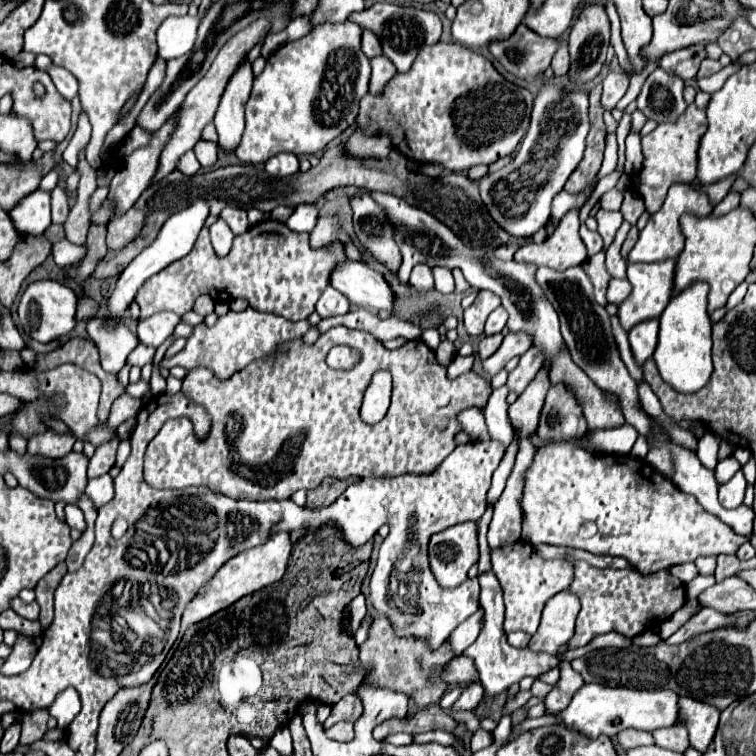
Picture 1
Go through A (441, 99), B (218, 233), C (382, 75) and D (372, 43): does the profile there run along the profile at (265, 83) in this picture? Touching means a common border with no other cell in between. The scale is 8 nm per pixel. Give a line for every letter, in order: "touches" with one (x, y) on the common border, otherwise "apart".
A: touches (359, 106)
B: apart
C: touches (370, 75)
D: touches (361, 46)

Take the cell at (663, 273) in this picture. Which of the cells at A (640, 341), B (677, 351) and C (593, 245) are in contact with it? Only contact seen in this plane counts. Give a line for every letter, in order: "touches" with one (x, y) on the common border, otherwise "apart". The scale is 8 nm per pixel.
A: touches (642, 321)
B: touches (666, 306)
C: apart

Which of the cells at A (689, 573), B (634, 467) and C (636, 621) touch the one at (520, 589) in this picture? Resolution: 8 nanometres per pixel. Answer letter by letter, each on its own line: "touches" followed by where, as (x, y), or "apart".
A: apart
B: touches (527, 541)
C: touches (573, 572)

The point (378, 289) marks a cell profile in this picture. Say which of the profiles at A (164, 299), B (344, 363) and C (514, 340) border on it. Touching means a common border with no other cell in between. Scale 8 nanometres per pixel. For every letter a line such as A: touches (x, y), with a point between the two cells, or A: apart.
A: touches (334, 268)
B: apart
C: apart

